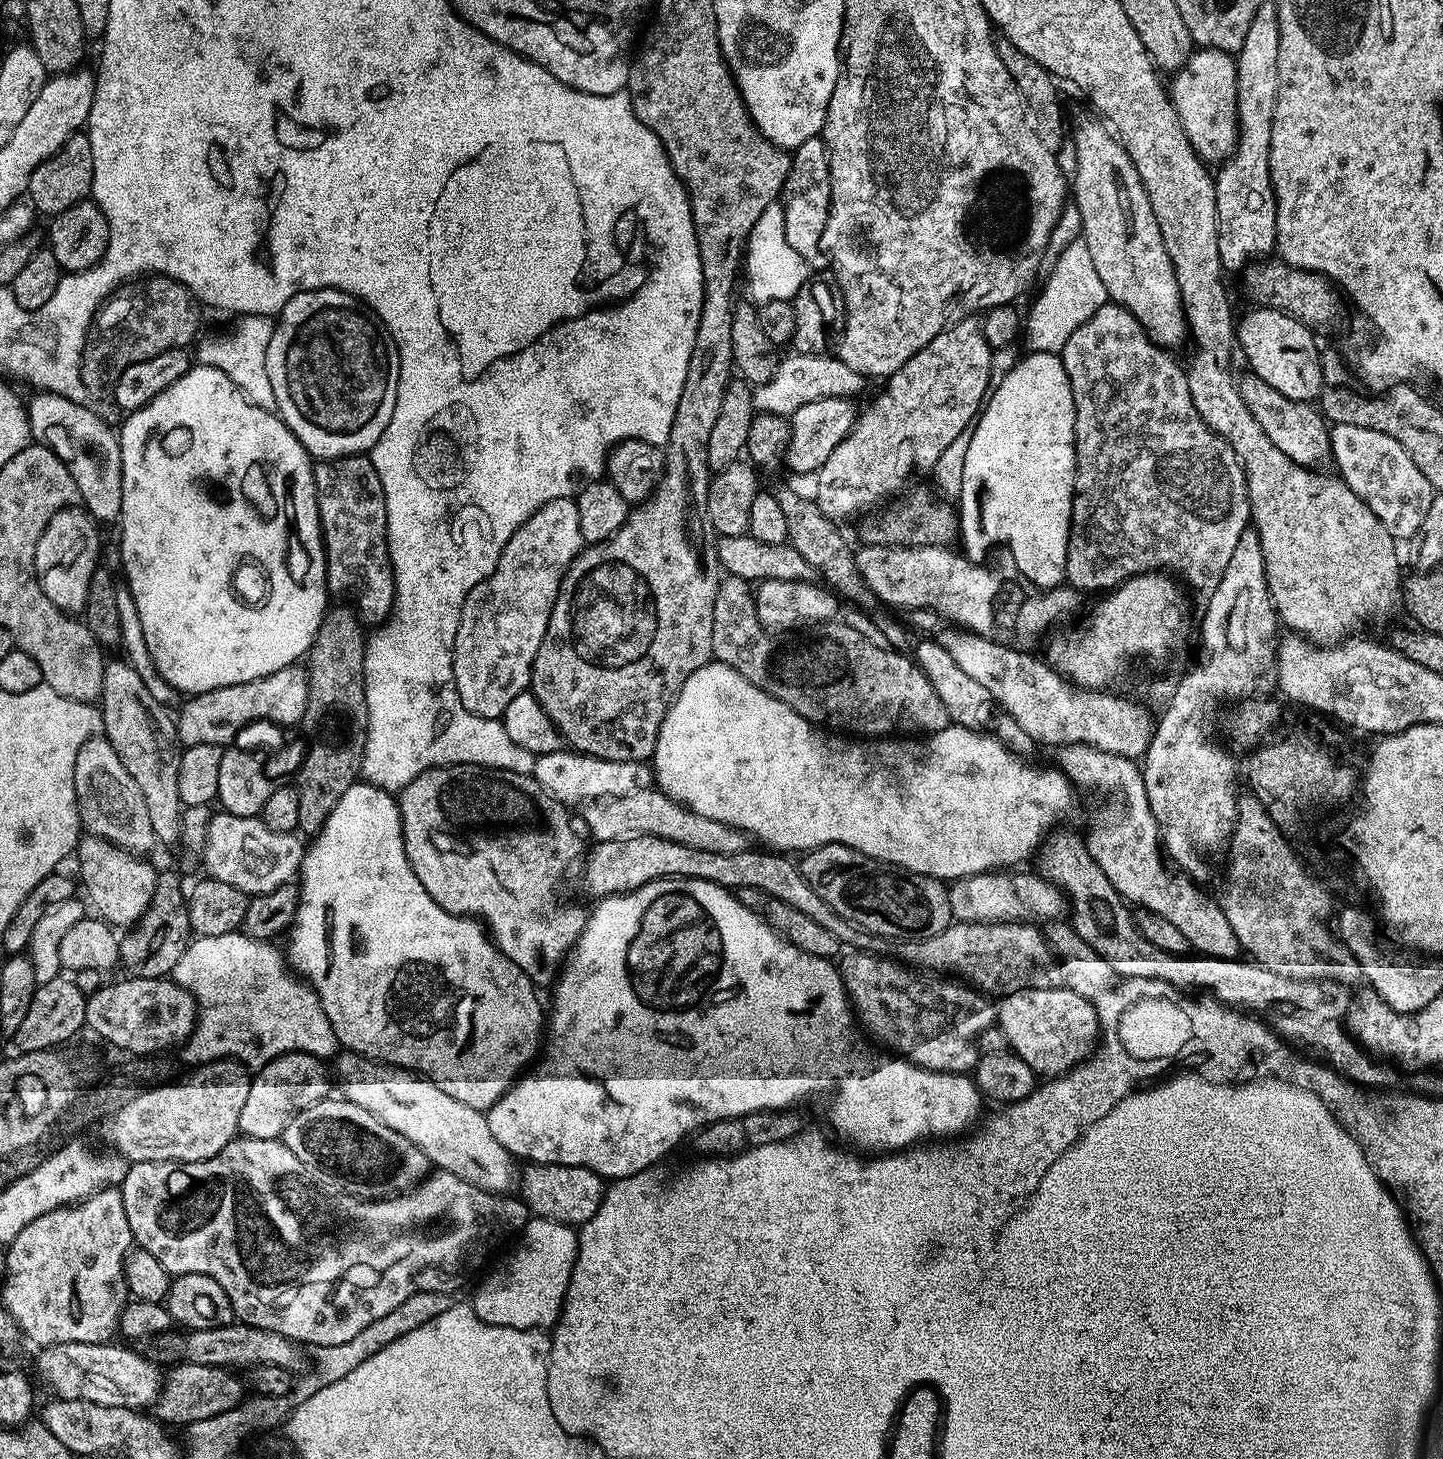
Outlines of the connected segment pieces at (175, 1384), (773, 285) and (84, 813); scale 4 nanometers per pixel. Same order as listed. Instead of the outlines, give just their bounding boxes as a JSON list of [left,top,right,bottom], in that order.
[[154,1363,246,1426],[746,202,810,302],[74,736,157,854]]

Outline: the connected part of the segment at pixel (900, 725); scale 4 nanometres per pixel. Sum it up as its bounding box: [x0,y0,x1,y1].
[713,575,950,738]

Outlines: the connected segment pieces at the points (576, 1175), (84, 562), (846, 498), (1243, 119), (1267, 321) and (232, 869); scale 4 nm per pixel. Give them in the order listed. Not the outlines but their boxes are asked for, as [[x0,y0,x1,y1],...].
[[519,1163,606,1226],[36,506,102,614],[814,318,994,522],[1215,2,1278,273],[1234,306,1324,402],[202,810,306,897]]

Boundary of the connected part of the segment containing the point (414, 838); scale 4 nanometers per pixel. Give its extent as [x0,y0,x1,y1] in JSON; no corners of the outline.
[398,764,590,986]

